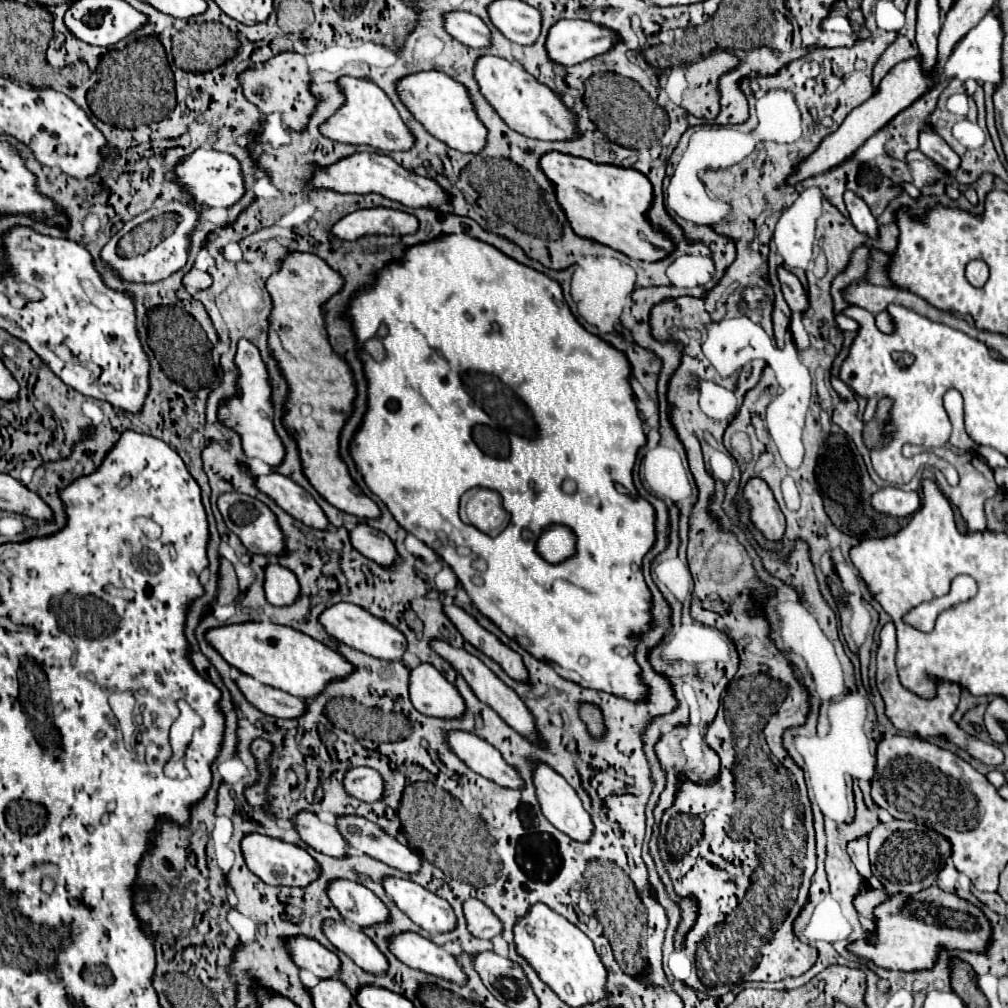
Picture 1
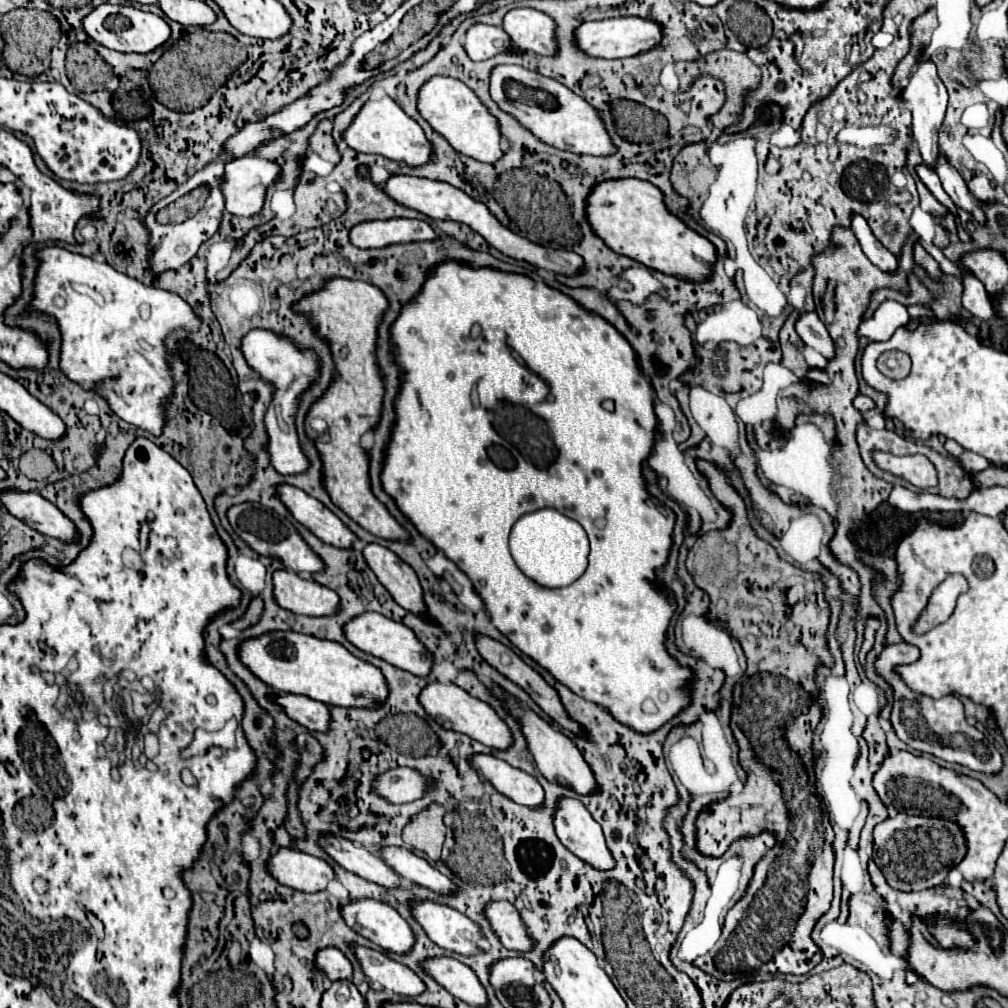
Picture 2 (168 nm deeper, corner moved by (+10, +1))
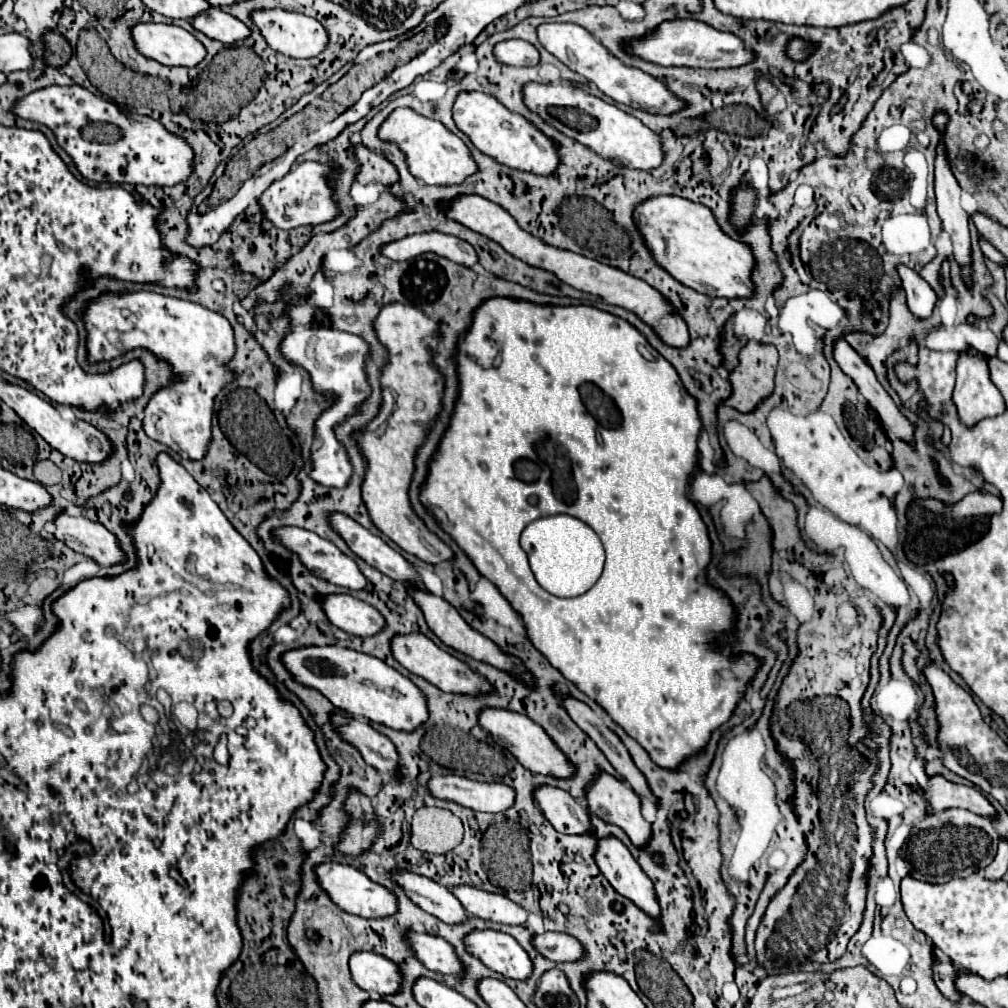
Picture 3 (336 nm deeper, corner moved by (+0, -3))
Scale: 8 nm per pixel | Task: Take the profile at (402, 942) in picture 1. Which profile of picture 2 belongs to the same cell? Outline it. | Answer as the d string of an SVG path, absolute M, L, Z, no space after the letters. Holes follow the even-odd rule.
M441 956L441 958L423 962L423 966L455 998L467 1002L469 1006L487 1006L489 1004L487 992L485 992L483 984L479 982L477 974L463 962L459 962L455 958Z

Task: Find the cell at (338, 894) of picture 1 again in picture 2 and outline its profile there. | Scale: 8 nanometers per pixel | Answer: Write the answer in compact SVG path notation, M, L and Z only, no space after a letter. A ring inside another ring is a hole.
M363 898L347 904L341 914L357 934L379 944L383 950L407 954L415 944L411 926L385 902Z

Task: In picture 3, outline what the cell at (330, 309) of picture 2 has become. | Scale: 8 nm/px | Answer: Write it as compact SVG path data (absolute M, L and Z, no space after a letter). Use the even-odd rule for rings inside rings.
M389 302L381 306L373 326L387 352L387 362L381 368L381 408L363 430L353 432L353 440L365 458L361 496L371 522L401 550L429 564L439 564L449 560L453 552L445 542L427 530L407 498L407 486L413 474L413 454L423 442L425 430L439 410L443 392L441 374L431 366L431 350L421 342L423 336L435 334L437 324L413 306Z

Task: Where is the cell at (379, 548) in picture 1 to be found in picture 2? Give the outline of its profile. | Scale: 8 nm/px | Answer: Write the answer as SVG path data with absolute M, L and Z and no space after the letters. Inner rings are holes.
M367 544L363 554L369 568L375 572L379 582L389 590L399 606L413 614L419 614L421 618L429 618L427 606L423 602L421 582L409 564L379 544Z

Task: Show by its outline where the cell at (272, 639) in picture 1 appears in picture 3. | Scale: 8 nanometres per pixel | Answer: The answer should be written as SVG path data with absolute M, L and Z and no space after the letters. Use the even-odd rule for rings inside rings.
M303 646L283 652L281 662L299 684L321 692L335 708L341 708L355 718L407 732L427 718L425 696L417 686L375 656L343 646Z

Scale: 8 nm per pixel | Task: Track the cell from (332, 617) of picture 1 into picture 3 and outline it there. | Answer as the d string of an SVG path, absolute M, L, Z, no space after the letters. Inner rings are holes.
M395 634L391 638L391 654L411 674L417 674L417 676L425 678L427 682L431 682L433 686L437 686L443 692L459 692L459 694L461 692L463 694L477 692L477 694L481 694L481 692L491 690L487 680L473 674L473 670L469 670L469 666L465 666L461 660L457 660L455 656L441 650L433 640L429 640L423 634Z

